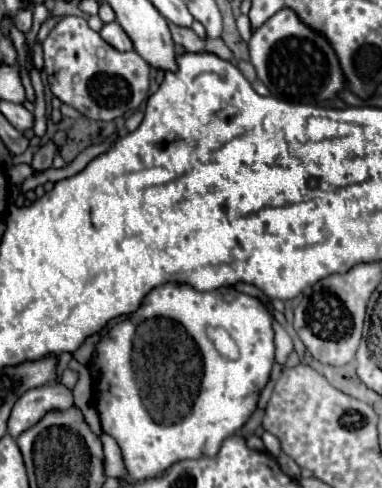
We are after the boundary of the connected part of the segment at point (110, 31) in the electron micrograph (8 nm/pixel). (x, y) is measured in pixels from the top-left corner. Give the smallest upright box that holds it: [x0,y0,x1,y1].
[99,22,133,50]

